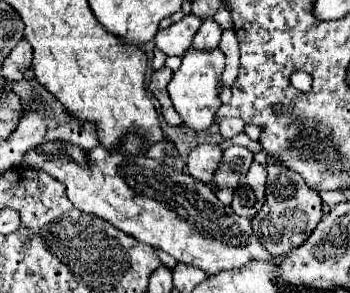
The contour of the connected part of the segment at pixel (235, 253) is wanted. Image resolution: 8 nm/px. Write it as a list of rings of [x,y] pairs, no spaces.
[[[35,146],[23,154],[21,166],[47,172],[65,182],[69,200],[81,212],[109,220],[135,240],[159,248],[177,262],[203,270],[207,276],[227,268],[241,268],[253,260],[279,266],[279,260],[253,234],[251,220],[237,216],[231,206],[221,204],[203,182],[145,156],[111,154],[103,146],[83,152],[87,164],[75,162],[67,150],[45,154]]]

